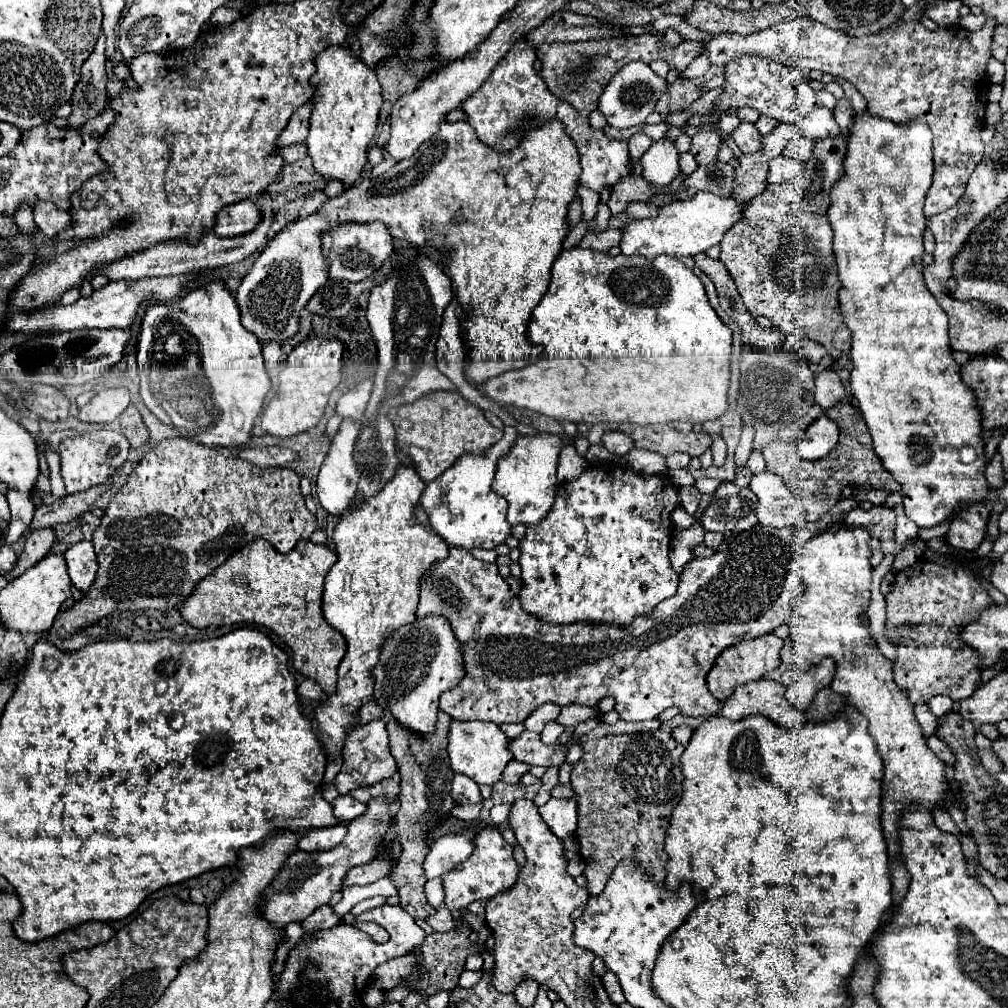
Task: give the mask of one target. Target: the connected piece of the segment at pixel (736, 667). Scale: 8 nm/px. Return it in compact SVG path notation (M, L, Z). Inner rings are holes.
M764 634L764 636L758 636L754 640L744 640L744 642L738 642L726 650L720 652L720 656L716 658L714 662L714 668L708 672L708 688L714 696L718 696L718 700L726 700L734 686L736 684L744 684L748 680L758 680L762 678L768 670L774 670L778 668L780 664L780 648L782 648L784 640L778 638L776 634Z

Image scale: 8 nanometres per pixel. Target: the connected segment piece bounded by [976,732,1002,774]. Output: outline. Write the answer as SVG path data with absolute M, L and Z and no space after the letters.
M980 732L976 734L976 756L978 756L980 764L982 764L990 774L996 774L996 772L1002 770L1002 766L998 766L998 758L994 758L990 740L988 740L986 736L982 736Z

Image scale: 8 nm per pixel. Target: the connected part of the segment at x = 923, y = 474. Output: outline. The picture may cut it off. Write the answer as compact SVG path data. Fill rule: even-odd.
M858 116L850 128L850 142L848 142L848 152L846 152L846 174L842 176L842 180L834 186L832 190L832 204L826 212L832 232L834 232L834 262L836 262L836 270L838 270L838 280L842 284L840 292L838 292L838 302L844 314L844 320L852 332L852 350L850 350L850 358L852 358L852 372L850 372L850 390L858 402L858 408L870 428L872 440L874 440L874 452L878 454L878 458L882 458L882 464L888 472L894 474L894 478L902 484L902 494L904 494L904 510L906 514L920 526L920 528L932 528L936 524L940 524L946 518L952 518L958 510L962 510L964 506L982 502L988 498L988 482L984 478L984 470L986 470L986 460L982 458L984 454L984 442L980 440L980 432L982 428L978 426L978 410L974 410L974 394L970 394L970 390L966 390L966 386L962 386L962 380L958 378L960 366L952 360L950 356L950 344L948 344L948 318L944 314L944 310L940 308L940 304L936 302L936 298L930 294L930 290L926 288L924 282L924 264L922 264L922 254L924 254L924 230L926 230L926 216L922 212L924 208L924 198L928 194L928 188L932 184L932 174L934 174L934 162L932 162L932 134L930 128L924 122L908 122L908 124L894 124L890 120L878 118L878 116ZM962 446L974 446L978 452L978 458L972 464L964 464L960 462L958 450Z

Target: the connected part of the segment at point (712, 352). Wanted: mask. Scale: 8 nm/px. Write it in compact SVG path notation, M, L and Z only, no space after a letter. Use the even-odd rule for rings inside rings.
M574 246L570 250L564 250L558 256L556 262L556 292L546 292L540 304L534 308L528 330L528 340L534 346L544 346L542 356L556 356L556 358L542 358L532 364L532 368L522 368L518 372L506 372L502 376L490 378L478 386L480 392L484 392L488 398L498 402L500 406L518 406L528 408L532 412L550 416L558 422L606 422L606 424L622 424L622 422L634 422L640 426L652 426L646 424L668 424L674 420L686 420L690 424L702 424L706 420L714 420L722 416L728 408L728 378L730 378L730 344L732 344L732 330L718 318L714 308L710 306L704 286L700 278L686 268L678 258L674 256L658 256L654 262L644 260L642 256L610 256L608 252L596 252L596 250L584 250L580 246Z

